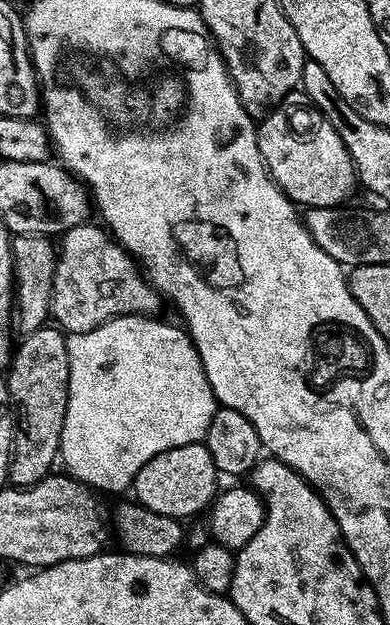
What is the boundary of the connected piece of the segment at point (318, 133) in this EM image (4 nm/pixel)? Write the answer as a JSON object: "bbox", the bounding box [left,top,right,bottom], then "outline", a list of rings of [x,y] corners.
{"bbox":[257,104,357,207],"outline":[[[307,104],[287,105],[276,106],[257,126],[261,156],[271,179],[300,207],[342,207],[342,202],[357,190],[357,179],[341,136],[319,110]]]}

